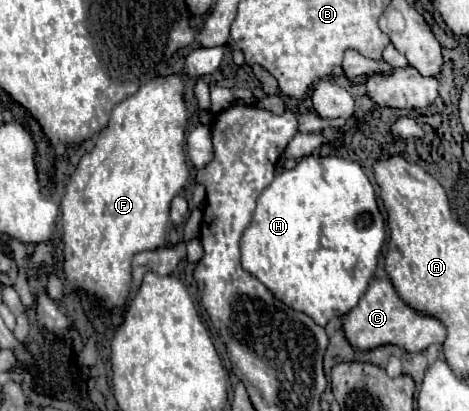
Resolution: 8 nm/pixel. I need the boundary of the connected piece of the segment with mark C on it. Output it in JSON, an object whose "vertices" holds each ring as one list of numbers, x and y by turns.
{"vertices":[[376,278,368,284,366,294,360,298,358,306,348,312,344,318,344,332,352,346,360,346,360,350,370,350,372,346,396,344,406,352,424,352,432,344,444,344,446,326,428,314,420,314,412,310,394,290,388,278]]}

